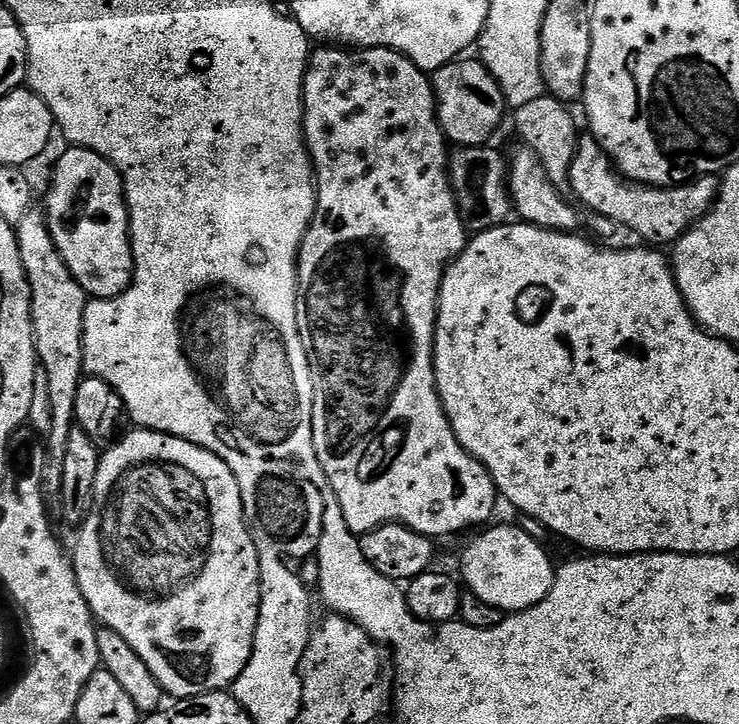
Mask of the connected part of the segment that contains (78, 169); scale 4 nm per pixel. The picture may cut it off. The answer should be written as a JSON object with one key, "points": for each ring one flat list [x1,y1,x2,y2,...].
{"points":[[65,149,48,188,48,229,82,290,97,300,112,300,128,291,134,267,124,183,115,166,94,150]]}

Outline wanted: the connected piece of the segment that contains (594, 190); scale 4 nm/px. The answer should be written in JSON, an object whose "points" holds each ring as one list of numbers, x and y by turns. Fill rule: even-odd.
{"points":[[588,134,579,137,570,175,570,188,576,191,577,198,585,204,589,213,604,215,618,226,624,227,625,224,648,246,675,245,715,204,716,195,720,193,720,182,721,177,713,174,696,176,671,188,634,184,616,171,612,161,600,149,599,142]]}

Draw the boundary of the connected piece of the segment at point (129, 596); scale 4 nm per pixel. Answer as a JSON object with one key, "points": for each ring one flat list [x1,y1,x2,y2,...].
{"points":[[132,430,132,433,121,435,101,455,98,466,98,478,94,478,94,498,84,523,78,528,80,537,76,540,74,567,78,586,90,606,93,617,103,627,114,630,134,646,134,654,150,666,150,674,158,678,165,693,172,698,201,696,207,692,223,692,231,689,232,683,240,677,242,670,250,662,254,646,254,634,260,621,260,559,256,544,252,540,252,531,244,518,244,503,238,486,238,478,210,450,194,446,177,436,167,436,161,432]]}

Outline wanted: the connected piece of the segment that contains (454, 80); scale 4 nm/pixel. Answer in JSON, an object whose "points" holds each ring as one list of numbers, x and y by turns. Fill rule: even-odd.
{"points":[[461,58,442,66,434,73,436,118,445,137,456,146,484,146,489,143,492,131,504,120,504,95,494,82,490,70,479,59]]}

